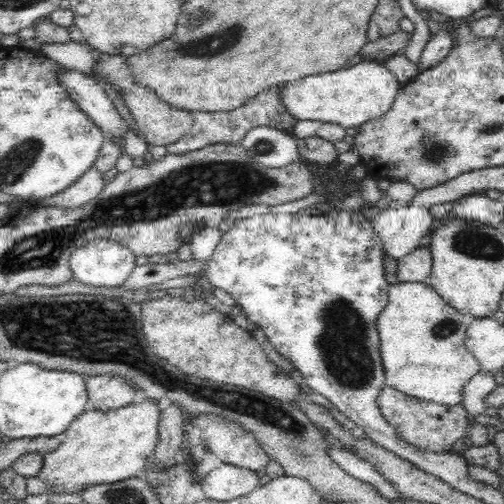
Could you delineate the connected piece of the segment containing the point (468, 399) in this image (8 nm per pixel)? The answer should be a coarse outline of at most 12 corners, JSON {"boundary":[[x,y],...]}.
{"boundary":[[478,371],[464,385],[461,405],[469,420],[484,414],[497,386],[494,375]]}

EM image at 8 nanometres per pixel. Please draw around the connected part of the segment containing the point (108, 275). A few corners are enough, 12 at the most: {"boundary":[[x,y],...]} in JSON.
{"boundary":[[95,239],[70,256],[86,286],[120,286],[136,266],[130,250]]}

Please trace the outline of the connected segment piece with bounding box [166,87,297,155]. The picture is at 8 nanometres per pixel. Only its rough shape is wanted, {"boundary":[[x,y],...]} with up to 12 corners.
{"boundary":[[278,88],[238,108],[193,114],[190,130],[166,149],[184,154],[208,144],[239,143],[250,128],[289,135],[296,119]]}

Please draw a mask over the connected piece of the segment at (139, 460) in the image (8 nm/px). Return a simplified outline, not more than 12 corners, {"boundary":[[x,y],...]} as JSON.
{"boundary":[[146,398],[88,407],[44,455],[54,493],[139,476],[159,441]]}

